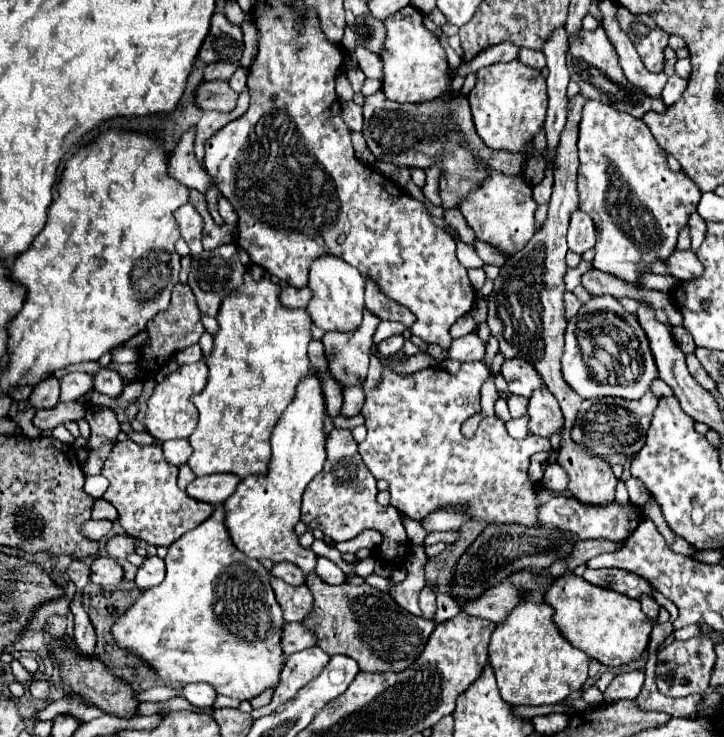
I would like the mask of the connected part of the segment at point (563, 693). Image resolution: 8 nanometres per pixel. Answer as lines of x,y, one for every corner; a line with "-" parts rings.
523,601
509,617
497,625
489,641
489,663
497,677
501,699
509,705
553,705
567,699
573,691
579,691
587,681
589,657
581,649
573,647
553,625
553,609
547,603

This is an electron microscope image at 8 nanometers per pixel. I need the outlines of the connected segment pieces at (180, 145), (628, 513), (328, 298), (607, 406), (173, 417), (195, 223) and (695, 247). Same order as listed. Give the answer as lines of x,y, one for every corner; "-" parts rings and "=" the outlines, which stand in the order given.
191,127
187,133
183,133
183,137
177,141
173,153
169,155
167,171
173,179
183,183
185,187
193,187
193,189
205,193
209,183
213,183
213,179
197,163
195,153
193,153
193,139
195,139
195,127
=
557,495
539,509
539,521
545,527
557,527
563,531
577,533
579,539
613,539
613,541
625,541
641,523
643,515
641,509
633,503
619,505
617,501
607,503
605,507
585,507
585,503
577,503
573,497
=
333,255
315,259
309,271
309,289
313,291
313,297
307,305
307,313
311,315
311,321
319,329
351,331
361,323
361,313
365,309
365,301
363,301
365,279
361,279
361,273
353,265
345,263
343,259
333,259
=
649,391
637,401
627,401
619,397
609,397
609,399
585,399
579,407
577,421
573,425
571,437
573,441
585,445
593,453
599,455
637,455
641,447
645,445
645,435
649,429
649,423
653,419
653,411
657,407
657,397
=
197,361
191,365
181,365
175,373
167,375
161,383
155,385
153,395
147,401
147,415
145,415
145,429
157,439
157,441
169,441
169,439
187,439
195,425
197,425
197,409
189,401
191,395
197,395
205,389
207,383
207,363
=
187,203
175,213
175,219
177,219
177,227
181,231
181,237
185,239
185,243
191,249
191,257
197,257
203,251
203,247
201,247
203,219
201,219
201,215
193,209
193,205
=
693,213
689,219
689,229
691,229
691,251
697,253
705,239
705,221
697,213

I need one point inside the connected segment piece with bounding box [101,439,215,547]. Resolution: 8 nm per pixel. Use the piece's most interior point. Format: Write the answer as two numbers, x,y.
144,490

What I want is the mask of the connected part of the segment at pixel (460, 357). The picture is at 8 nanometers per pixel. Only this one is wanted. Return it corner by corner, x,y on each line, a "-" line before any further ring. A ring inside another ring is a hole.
469,333
469,335
461,337
461,339
453,339
451,347
447,349
447,357
457,359
461,363
475,361
475,359
483,361
483,353
485,353
485,345
477,337
477,333

